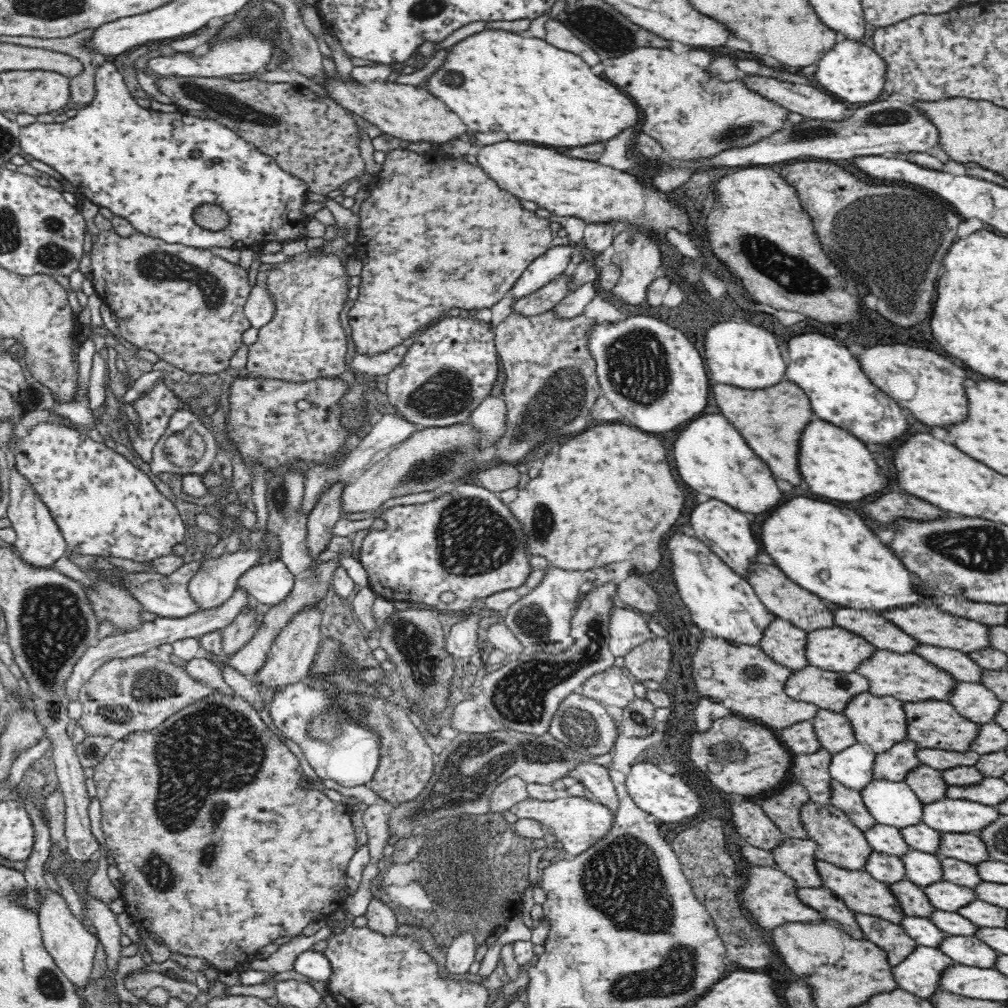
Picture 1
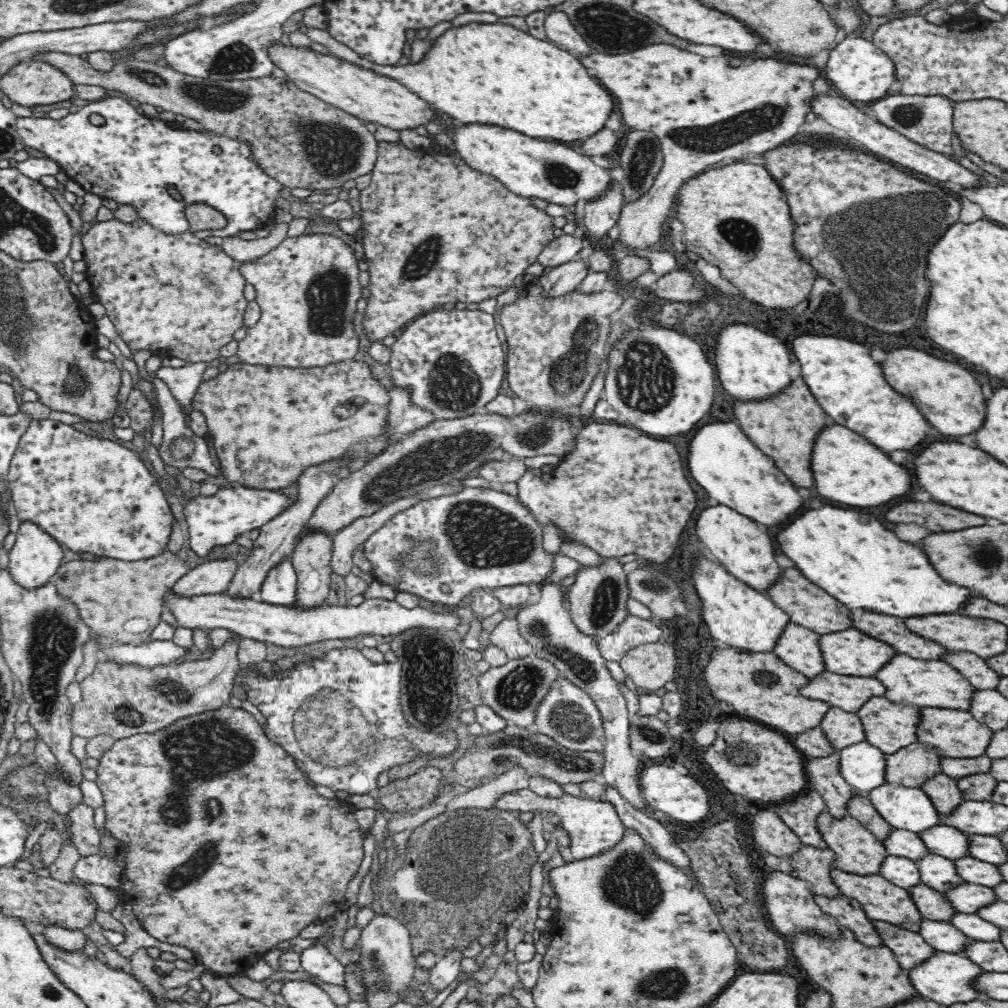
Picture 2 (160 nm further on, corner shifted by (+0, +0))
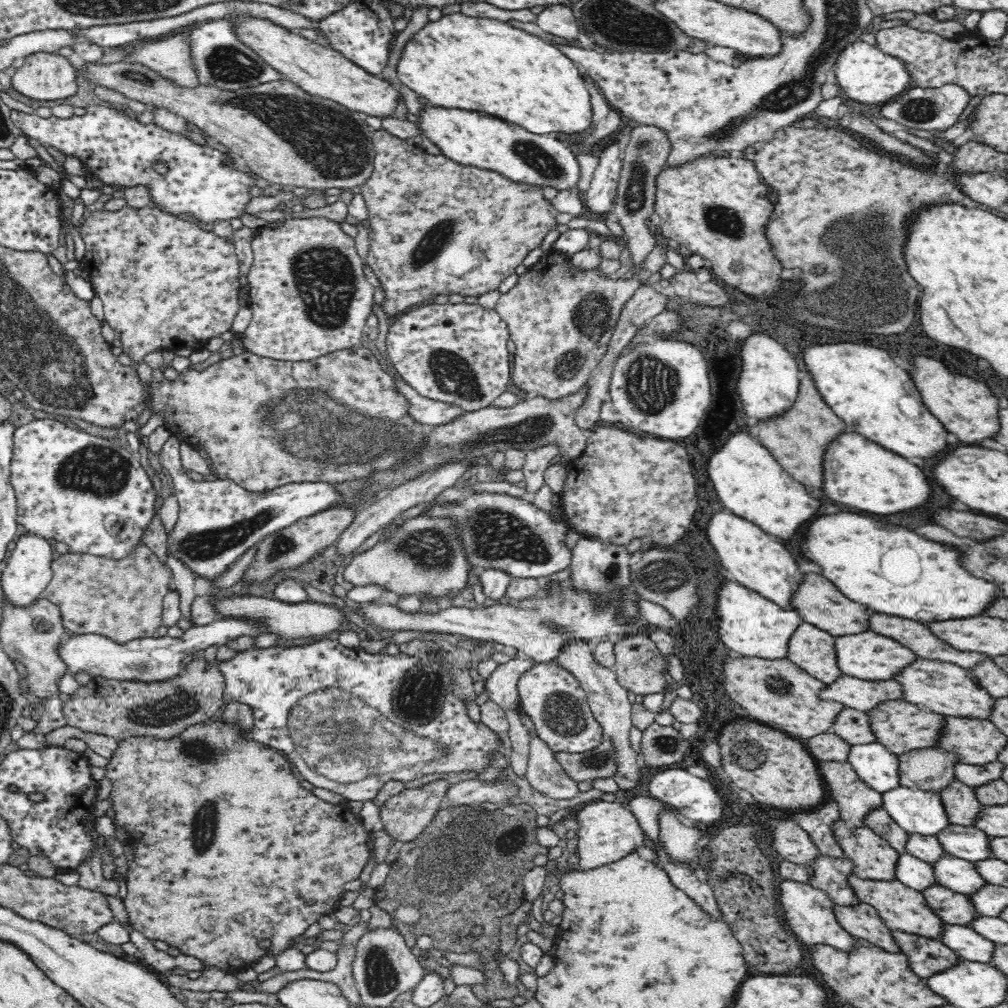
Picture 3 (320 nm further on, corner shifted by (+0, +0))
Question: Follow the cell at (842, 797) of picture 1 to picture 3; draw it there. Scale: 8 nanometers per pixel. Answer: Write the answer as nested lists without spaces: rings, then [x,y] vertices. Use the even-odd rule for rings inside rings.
[[[884,807],[877,808],[868,814],[865,818],[865,826],[886,839],[900,855],[908,853],[906,841],[909,833],[885,811]]]

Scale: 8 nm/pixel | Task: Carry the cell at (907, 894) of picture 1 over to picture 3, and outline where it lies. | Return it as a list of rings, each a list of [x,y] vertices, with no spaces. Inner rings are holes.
[[[938,884],[923,890],[927,905],[946,924],[970,925],[980,917],[977,908],[972,904],[971,898],[967,894],[954,892],[950,888]]]

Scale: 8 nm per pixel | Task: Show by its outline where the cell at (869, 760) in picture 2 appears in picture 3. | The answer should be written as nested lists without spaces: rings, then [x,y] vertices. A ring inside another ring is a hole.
[[[878,741],[851,746],[848,760],[858,777],[885,793],[900,784],[899,756]]]

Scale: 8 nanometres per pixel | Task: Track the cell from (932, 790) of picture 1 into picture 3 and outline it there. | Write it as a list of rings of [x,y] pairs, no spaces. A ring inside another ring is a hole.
[[[954,779],[939,793],[949,816],[950,825],[975,826],[984,804],[978,800],[972,786]]]

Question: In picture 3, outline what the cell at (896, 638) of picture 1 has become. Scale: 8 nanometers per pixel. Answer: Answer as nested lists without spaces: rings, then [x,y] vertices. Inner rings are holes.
[[[874,614],[870,618],[870,630],[874,630],[876,634],[882,634],[882,636],[888,636],[892,640],[898,640],[900,644],[908,646],[920,658],[954,662],[969,671],[977,664],[992,659],[992,656],[978,652],[958,652],[952,646],[946,646],[946,642],[942,642],[938,636],[934,636],[928,630],[928,626],[906,620],[906,618]]]

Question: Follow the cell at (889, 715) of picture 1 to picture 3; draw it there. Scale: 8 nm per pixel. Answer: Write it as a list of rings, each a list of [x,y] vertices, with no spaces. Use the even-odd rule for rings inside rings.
[[[906,700],[882,702],[876,710],[869,712],[870,728],[877,741],[898,756],[911,750],[940,748],[939,738],[945,725],[944,718],[946,716],[943,714],[938,716],[938,713],[922,710]]]

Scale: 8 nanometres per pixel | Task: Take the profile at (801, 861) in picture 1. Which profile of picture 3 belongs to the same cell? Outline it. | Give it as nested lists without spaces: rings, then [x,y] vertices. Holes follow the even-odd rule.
[[[820,854],[806,867],[810,873],[809,885],[823,890],[836,905],[851,907],[862,903],[849,885],[855,864],[848,857],[841,859]]]

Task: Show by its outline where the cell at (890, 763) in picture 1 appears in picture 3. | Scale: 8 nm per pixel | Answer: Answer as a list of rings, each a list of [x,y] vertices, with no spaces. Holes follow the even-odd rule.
[[[942,748],[918,749],[905,752],[899,756],[900,784],[912,789],[932,790],[940,792],[954,779],[954,767],[958,762],[956,753],[945,751]]]

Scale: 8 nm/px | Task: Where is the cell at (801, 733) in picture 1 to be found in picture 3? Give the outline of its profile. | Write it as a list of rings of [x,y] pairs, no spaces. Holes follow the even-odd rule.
[[[832,731],[806,739],[804,743],[816,760],[826,762],[846,762],[851,749],[851,744]]]

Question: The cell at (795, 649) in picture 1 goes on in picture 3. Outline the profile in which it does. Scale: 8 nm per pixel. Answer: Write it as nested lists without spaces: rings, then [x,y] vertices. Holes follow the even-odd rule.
[[[806,622],[790,638],[787,658],[827,685],[844,675],[838,666],[835,636]]]

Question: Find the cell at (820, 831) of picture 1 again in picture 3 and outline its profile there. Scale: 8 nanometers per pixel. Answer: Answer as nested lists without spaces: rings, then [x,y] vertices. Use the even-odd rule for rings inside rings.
[[[840,819],[834,823],[833,833],[843,853],[854,862],[854,875],[871,881],[897,879],[899,852],[871,828],[855,827]]]

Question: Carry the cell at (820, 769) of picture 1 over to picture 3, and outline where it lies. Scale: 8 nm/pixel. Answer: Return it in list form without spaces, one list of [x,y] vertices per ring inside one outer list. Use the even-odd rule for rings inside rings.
[[[817,760],[817,764],[829,796],[838,803],[841,819],[855,827],[866,827],[866,816],[883,807],[883,793],[860,779],[848,761]]]

